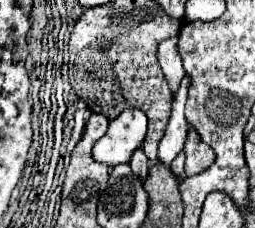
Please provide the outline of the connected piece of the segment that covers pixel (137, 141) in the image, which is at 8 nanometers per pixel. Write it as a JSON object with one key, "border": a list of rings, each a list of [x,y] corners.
{"border":[[[126,108],[118,118],[110,120],[108,132],[94,144],[92,148],[92,156],[108,166],[118,166],[118,164],[126,164],[130,162],[130,156],[134,154],[134,150],[138,150],[144,142],[146,136],[146,114],[142,114],[142,110],[138,108]]]}

